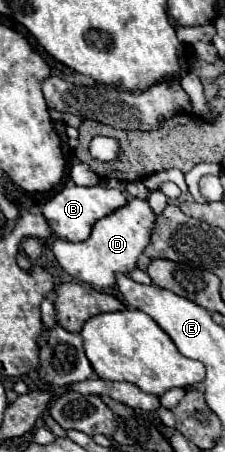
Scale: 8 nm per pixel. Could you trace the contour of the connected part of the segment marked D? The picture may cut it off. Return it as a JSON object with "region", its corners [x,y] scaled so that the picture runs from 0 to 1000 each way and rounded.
{"region":[[[582,434],[556,456],[520,460],[511,469],[476,473],[467,482],[431,487],[413,500],[413,513],[369,535],[298,535],[298,531],[244,531],[236,535],[236,562],[271,593],[316,606],[324,615],[387,624],[422,637],[484,637],[511,628],[511,606],[547,602],[573,606],[627,566],[627,558],[671,535],[671,518],[698,500],[698,473],[662,456],[662,442]]]}

